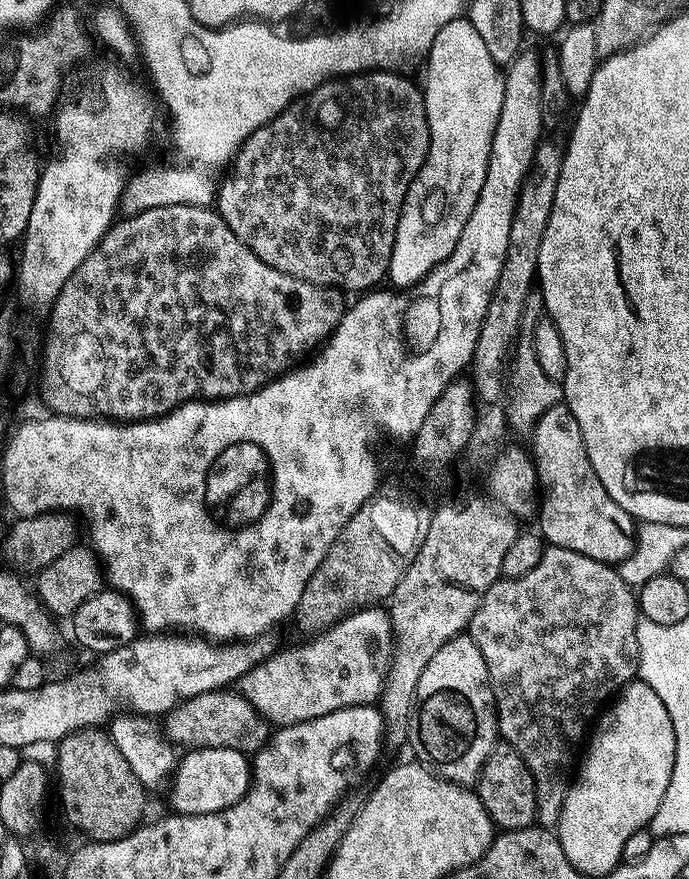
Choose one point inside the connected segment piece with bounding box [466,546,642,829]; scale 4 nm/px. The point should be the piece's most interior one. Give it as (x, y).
(558, 640)

